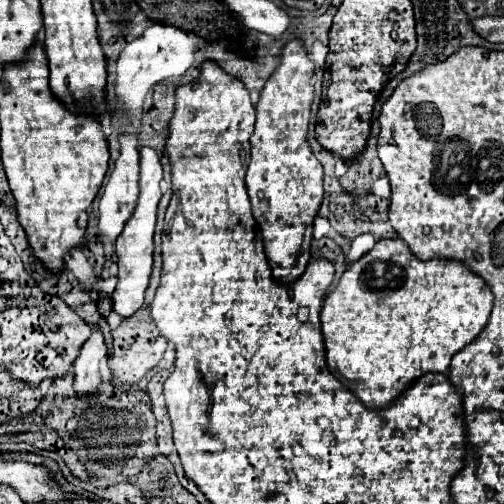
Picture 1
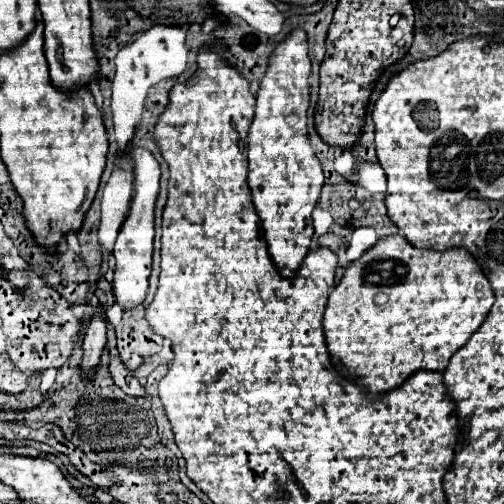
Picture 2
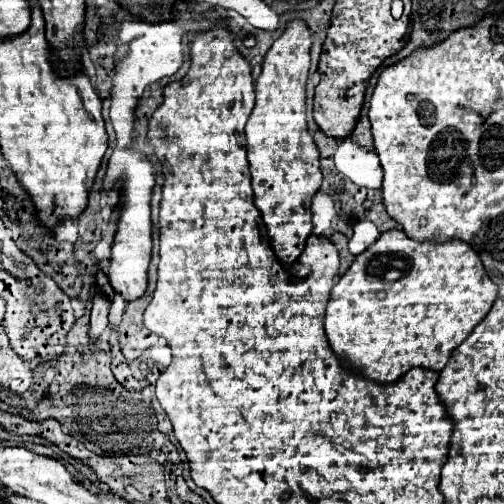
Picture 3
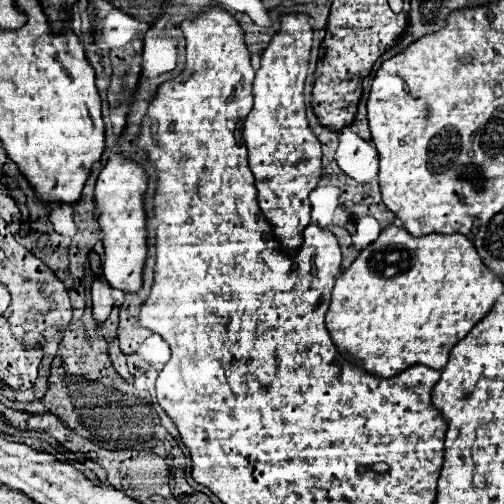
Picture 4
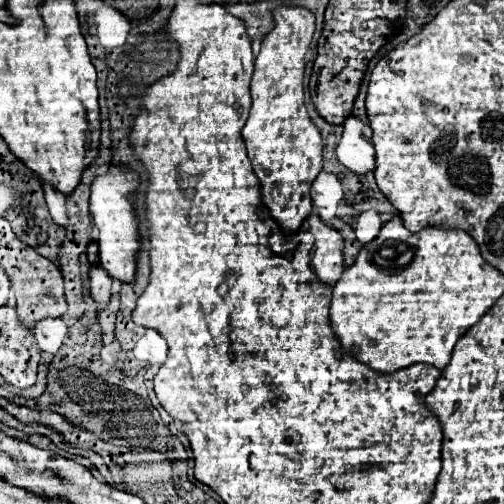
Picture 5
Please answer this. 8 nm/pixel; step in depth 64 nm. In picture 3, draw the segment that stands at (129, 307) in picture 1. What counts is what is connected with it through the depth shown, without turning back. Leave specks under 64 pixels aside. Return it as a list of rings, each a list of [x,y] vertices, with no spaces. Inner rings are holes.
[[[114,150],[102,180],[104,190],[108,188],[118,188],[118,206],[116,206],[116,236],[112,242],[112,258],[110,258],[110,266],[108,266],[108,280],[112,284],[112,288],[122,294],[124,300],[134,300],[140,298],[146,292],[146,272],[148,272],[148,262],[150,262],[150,250],[152,250],[152,220],[150,220],[150,194],[152,194],[152,186],[154,186],[154,168],[152,164],[146,160],[144,154],[140,152],[132,152],[132,150]]]

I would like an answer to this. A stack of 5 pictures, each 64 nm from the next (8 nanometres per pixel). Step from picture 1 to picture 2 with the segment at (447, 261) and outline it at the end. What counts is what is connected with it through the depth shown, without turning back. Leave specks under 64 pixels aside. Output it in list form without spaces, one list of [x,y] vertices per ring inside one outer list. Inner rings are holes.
[[[396,234],[380,238],[346,268],[342,280],[330,292],[322,326],[334,366],[340,362],[348,378],[370,392],[388,392],[416,370],[444,372],[450,356],[478,330],[492,304],[494,290],[470,252],[464,248],[448,248],[446,252],[424,250]]]

